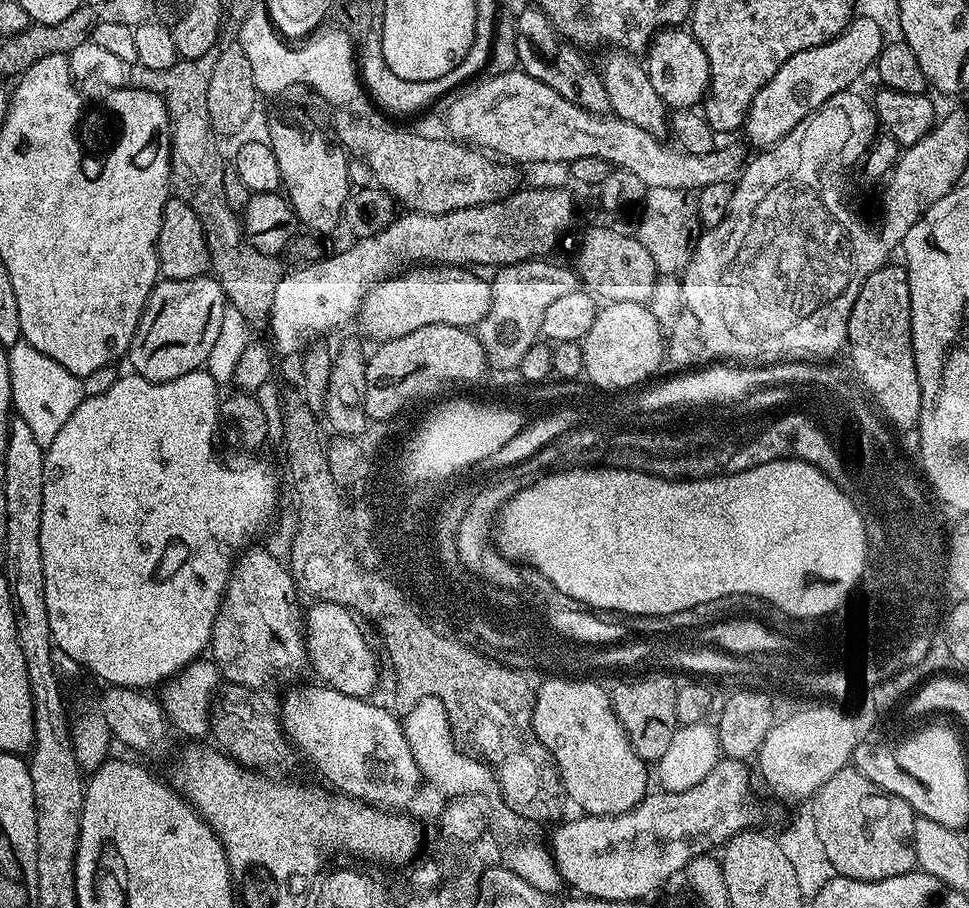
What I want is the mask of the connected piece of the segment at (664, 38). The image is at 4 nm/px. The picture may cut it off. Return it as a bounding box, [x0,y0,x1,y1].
[646,26,710,110]

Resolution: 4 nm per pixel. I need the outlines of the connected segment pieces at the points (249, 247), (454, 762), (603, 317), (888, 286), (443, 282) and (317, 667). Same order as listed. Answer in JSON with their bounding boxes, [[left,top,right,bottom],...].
[[146,51,282,329],[402,698,494,798],[582,302,666,390],[847,262,922,433],[358,266,492,342],[306,602,380,698]]

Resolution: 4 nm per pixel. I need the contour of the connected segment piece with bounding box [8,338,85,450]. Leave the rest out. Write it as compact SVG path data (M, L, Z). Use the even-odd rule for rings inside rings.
M23 338L8 349L8 369L12 407L20 419L30 426L38 445L46 450L50 442L58 438L58 430L70 422L70 414L74 414L84 400L84 381L70 374L66 366L58 366L54 358L46 358L42 350L34 350L34 346L30 346Z

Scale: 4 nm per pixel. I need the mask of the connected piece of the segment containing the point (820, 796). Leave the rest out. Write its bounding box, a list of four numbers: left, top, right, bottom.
[810,767,916,880]

